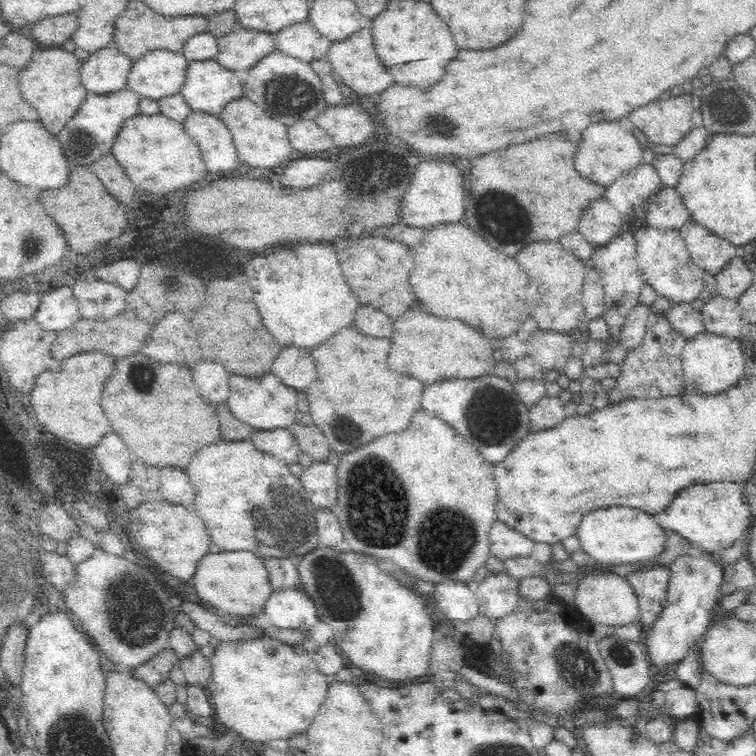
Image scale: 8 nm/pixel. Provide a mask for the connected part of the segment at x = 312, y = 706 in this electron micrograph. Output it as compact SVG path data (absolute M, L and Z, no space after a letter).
M262 636L257 639L220 641L208 652L212 676L207 690L215 708L214 718L225 724L227 729L232 728L240 734L246 744L253 741L264 743L274 738L288 740L295 734L305 732L326 700L329 685L326 675L320 672L313 654L305 651L301 645Z

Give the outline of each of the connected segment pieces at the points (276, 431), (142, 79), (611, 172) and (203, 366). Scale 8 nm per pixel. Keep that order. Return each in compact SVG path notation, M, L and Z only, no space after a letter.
M288 427L270 428L270 430L255 429L249 439L256 448L262 452L268 452L287 465L296 462L302 453L299 442Z
M166 48L147 52L134 63L128 75L128 87L142 97L163 99L181 92L190 60L180 52Z
M618 120L592 124L582 134L582 144L580 144L578 154L576 154L576 168L584 178L590 178L598 184L607 186L615 178L624 175L642 163L643 150L638 138L630 130L623 128Z
M200 360L192 370L194 384L202 396L218 404L228 398L228 370L220 362Z

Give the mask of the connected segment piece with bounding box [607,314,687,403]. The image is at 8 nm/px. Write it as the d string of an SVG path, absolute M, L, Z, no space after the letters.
M650 314L642 344L627 352L627 357L621 366L621 377L617 378L615 387L607 391L611 403L640 396L658 398L658 396L676 396L684 393L686 382L680 354L686 340L684 336L672 330L664 314Z

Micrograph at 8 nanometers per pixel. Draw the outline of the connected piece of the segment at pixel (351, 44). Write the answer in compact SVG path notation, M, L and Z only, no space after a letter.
M364 23L358 32L352 33L344 40L333 41L326 57L340 75L341 81L358 95L380 94L386 88L395 85L393 74L383 64L376 52L373 32L369 23Z

